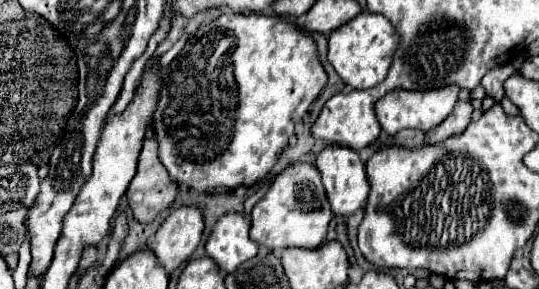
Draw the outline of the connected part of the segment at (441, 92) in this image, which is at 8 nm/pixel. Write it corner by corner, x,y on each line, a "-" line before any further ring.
446,85
446,89
432,89
432,91
406,91
406,89
394,89
382,97
382,101
376,101
374,111
378,117
378,123
382,131
386,131
390,137
396,135
402,129
420,129
430,131
438,123
444,121
446,115
452,113
456,101
458,101
458,85

